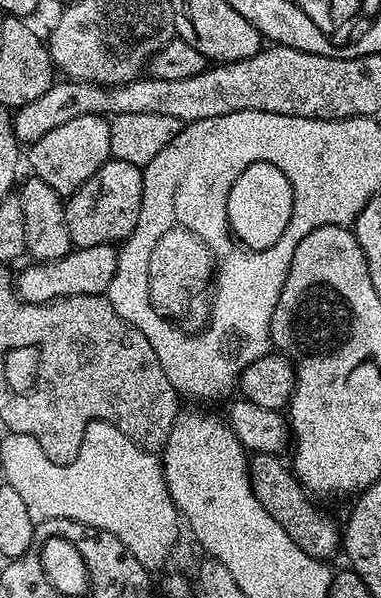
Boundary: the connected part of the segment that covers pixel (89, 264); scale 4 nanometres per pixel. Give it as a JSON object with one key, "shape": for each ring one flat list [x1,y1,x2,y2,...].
{"shape":[[113,244,74,248,59,260,31,263,31,268,17,275,16,290,23,301,34,304,49,303,63,296,101,296,116,274,117,261,118,248]]}

